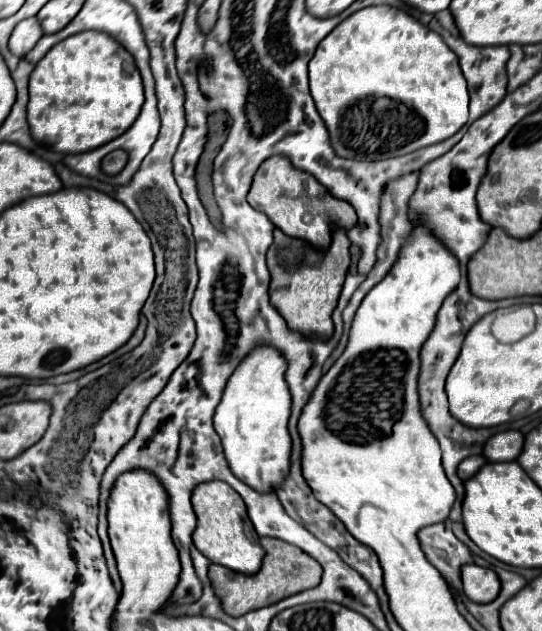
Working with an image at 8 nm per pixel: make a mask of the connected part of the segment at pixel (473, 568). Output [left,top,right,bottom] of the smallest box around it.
[461,564,501,604]

